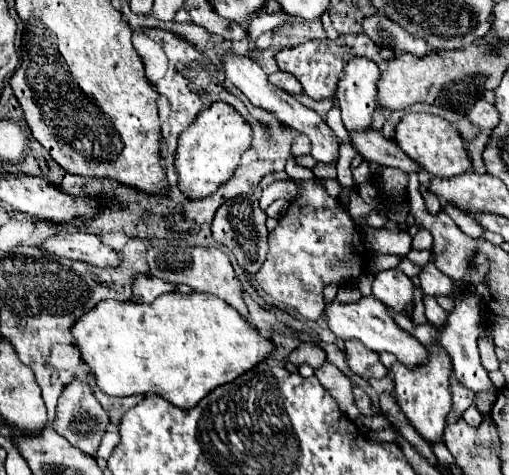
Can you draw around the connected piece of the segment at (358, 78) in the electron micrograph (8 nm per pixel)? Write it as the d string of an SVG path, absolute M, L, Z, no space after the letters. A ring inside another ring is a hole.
M354 58L350 60L350 64L346 64L344 68L344 76L338 82L338 102L342 108L342 122L348 130L366 130L370 128L372 122L372 114L376 108L376 82L380 78L380 70L378 64L374 64L372 60L366 58Z

